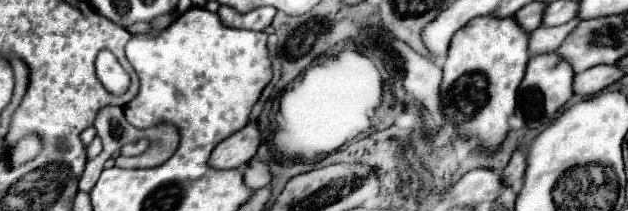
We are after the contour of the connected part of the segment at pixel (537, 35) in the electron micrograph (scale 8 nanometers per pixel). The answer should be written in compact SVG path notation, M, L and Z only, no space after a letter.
M572 18L570 22L566 22L562 26L556 26L556 28L546 28L546 26L536 28L534 32L528 34L528 52L532 56L554 52L578 22L580 22L578 18Z

